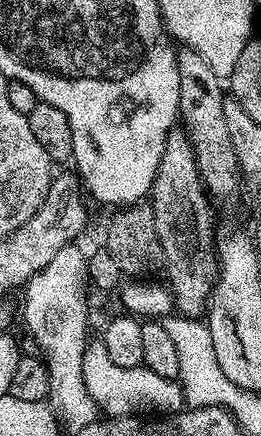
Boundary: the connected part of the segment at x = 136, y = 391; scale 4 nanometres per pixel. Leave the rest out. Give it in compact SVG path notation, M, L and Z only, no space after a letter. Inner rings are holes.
M90 341L83 352L83 384L91 392L98 411L111 418L134 416L172 416L186 405L185 392L176 378L155 376L155 372L133 366L120 366L109 355L108 341Z

